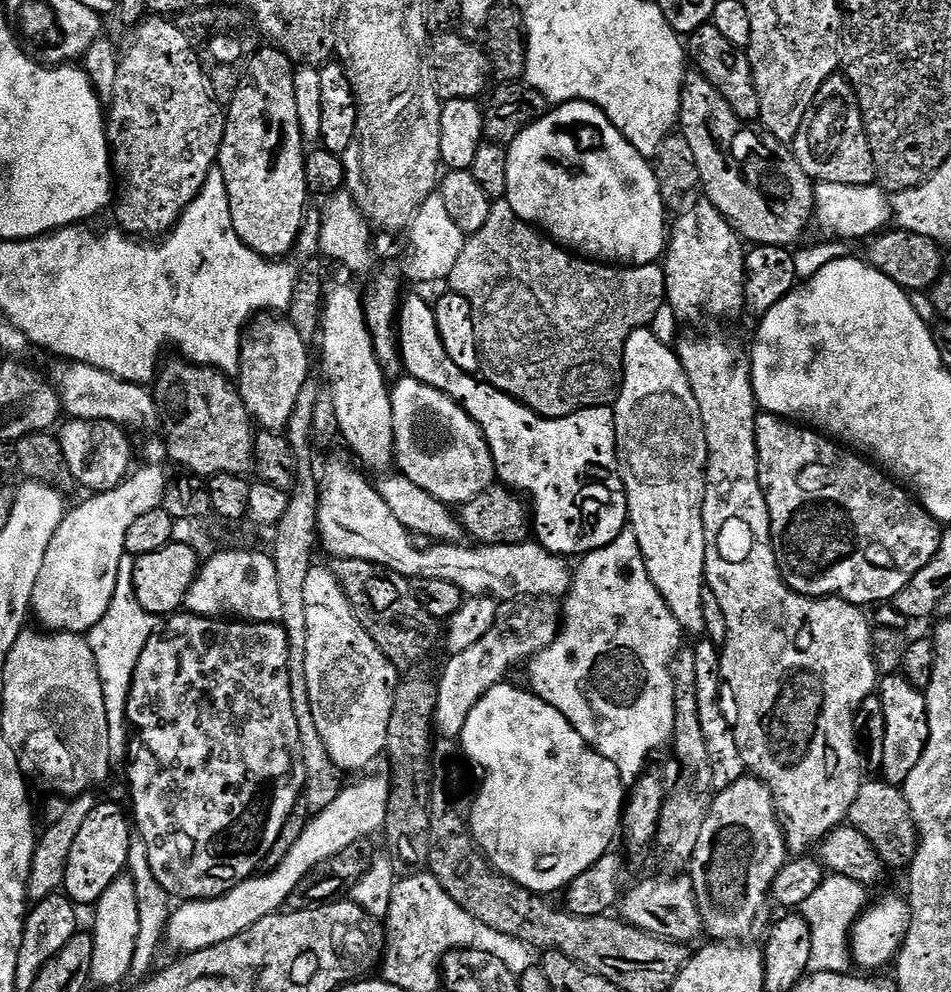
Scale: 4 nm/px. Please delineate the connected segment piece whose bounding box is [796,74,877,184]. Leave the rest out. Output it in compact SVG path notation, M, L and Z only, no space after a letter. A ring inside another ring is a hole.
M833 74L822 82L820 88L824 91L824 100L820 100L820 112L816 112L816 120L812 120L812 152L816 152L816 160L804 160L804 152L800 152L796 161L806 175L816 172L816 182L822 184L835 184L837 180L873 183L877 179L876 163L872 147L868 145L864 115L852 91L852 83L843 74Z

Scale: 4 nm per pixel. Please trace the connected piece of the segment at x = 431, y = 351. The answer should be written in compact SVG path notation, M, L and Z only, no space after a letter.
M420 296L403 297L398 309L398 321L400 320L400 356L404 359L404 368L409 377L419 380L422 384L429 384L439 392L451 396L453 400L460 402L464 398L465 373L446 354L444 347L440 345L440 335L436 325L436 314L431 303L427 304Z

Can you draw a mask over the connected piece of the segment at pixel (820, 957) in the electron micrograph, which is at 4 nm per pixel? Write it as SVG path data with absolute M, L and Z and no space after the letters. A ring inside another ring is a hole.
M845 876L825 877L812 895L804 900L800 914L811 927L808 972L845 972L851 963L850 937L853 925L868 901L863 885Z

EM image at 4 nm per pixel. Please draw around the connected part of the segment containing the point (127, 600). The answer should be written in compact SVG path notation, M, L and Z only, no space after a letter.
M131 559L121 560L114 598L103 618L86 633L86 639L94 654L94 662L102 682L102 698L106 702L108 745L114 750L120 750L123 744L125 747L128 699L132 689L134 670L138 666L138 658L142 658L142 650L146 642L158 628L157 617L151 616L138 602L132 585L132 565Z

